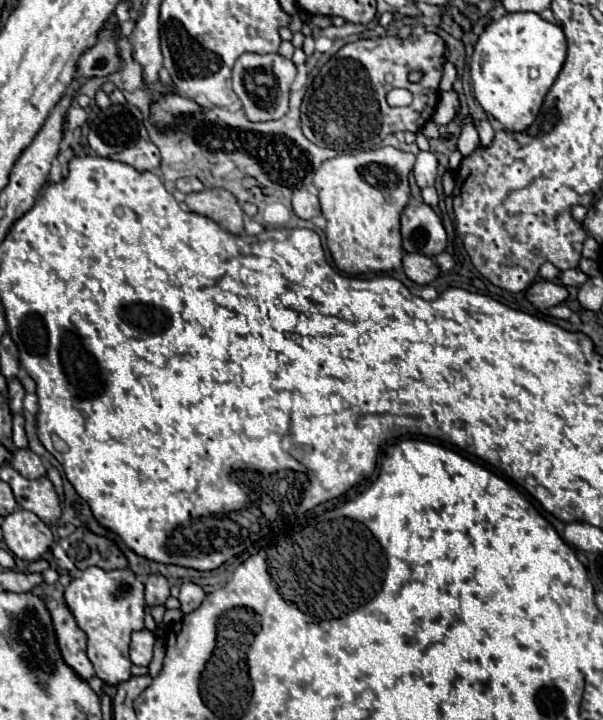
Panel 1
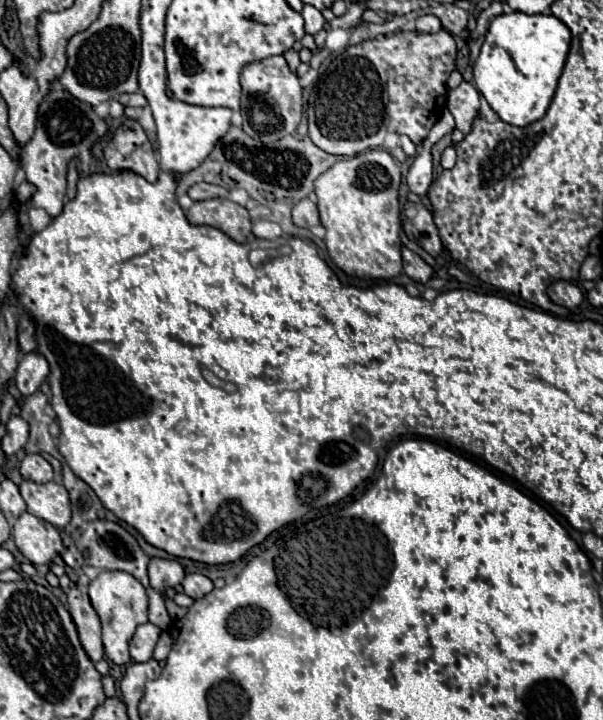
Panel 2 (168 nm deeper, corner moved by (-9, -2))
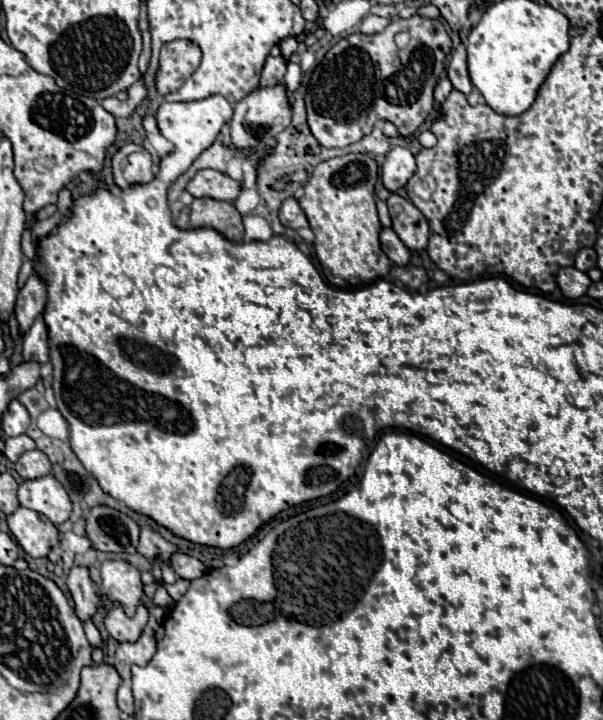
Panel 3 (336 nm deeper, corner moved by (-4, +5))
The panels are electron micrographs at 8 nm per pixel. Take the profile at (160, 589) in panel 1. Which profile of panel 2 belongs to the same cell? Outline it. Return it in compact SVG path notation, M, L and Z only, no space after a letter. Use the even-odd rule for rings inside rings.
M165 559L149 561L149 581L151 581L151 587L159 593L163 593L167 587L179 585L183 577L185 577L183 567L177 561L165 561Z

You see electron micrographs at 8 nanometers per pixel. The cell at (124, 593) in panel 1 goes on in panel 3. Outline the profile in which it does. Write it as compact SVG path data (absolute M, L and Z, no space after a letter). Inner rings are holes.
M106 560L100 568L102 584L100 594L108 596L110 602L120 602L128 616L134 614L142 598L140 570L126 560Z

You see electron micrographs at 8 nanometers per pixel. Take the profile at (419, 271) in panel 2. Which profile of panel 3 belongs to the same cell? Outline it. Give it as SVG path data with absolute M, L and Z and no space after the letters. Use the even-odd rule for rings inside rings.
M382 228L380 232L380 246L384 250L384 254L398 266L406 266L410 262L410 252L404 246L404 242L396 236L396 232L392 228Z

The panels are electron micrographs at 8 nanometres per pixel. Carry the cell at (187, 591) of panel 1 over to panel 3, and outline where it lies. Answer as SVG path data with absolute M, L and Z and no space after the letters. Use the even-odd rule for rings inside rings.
M174 552L172 558L172 568L174 572L180 576L180 578L186 578L186 580L194 580L194 578L200 578L204 574L204 564L194 558L194 556L188 556L184 552Z

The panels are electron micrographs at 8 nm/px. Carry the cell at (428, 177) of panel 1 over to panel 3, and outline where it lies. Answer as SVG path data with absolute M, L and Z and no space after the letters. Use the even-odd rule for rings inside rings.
M392 146L390 152L384 158L384 164L380 166L382 184L390 192L396 192L398 188L404 188L408 178L414 172L416 172L414 154L404 146Z

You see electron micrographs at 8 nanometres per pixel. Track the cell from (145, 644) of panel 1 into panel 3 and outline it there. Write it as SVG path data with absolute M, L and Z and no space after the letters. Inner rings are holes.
M112 604L112 608L106 612L104 626L108 634L118 642L136 642L148 622L148 610L140 604L136 608L134 616L126 616L122 610L122 604Z

